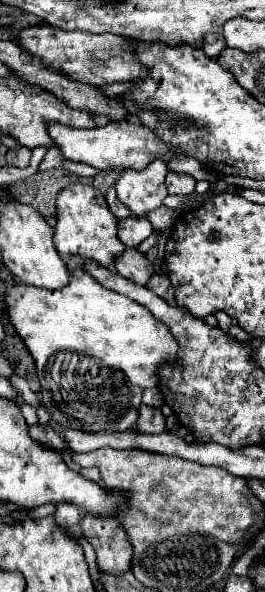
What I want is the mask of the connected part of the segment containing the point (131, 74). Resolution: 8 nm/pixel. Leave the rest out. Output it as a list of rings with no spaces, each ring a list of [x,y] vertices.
[[[31,26],[21,30],[19,44],[29,54],[37,54],[45,64],[59,68],[67,76],[89,82],[95,86],[105,86],[111,82],[129,82],[129,80],[141,80],[149,74],[145,66],[137,58],[135,42],[117,34],[89,34],[83,30],[61,30],[57,26]]]

